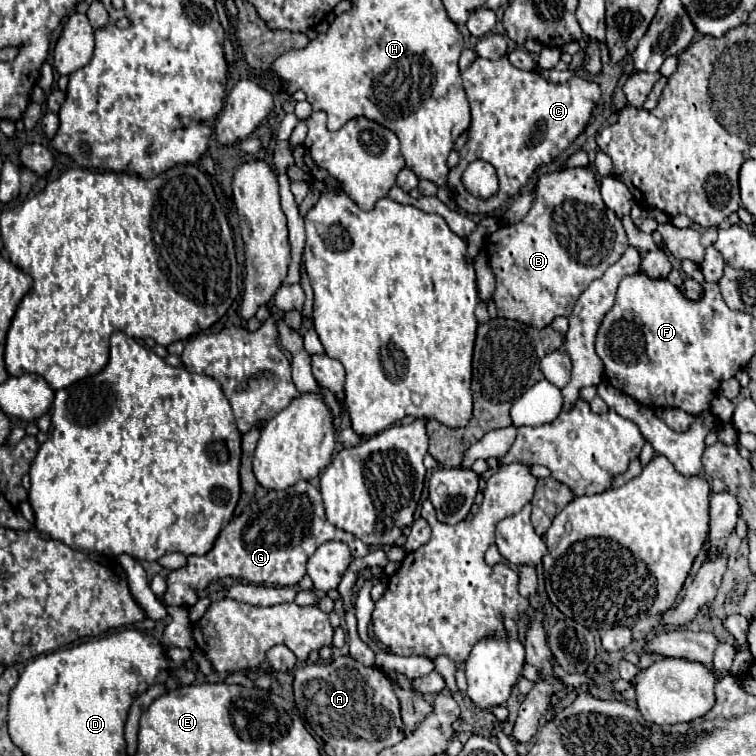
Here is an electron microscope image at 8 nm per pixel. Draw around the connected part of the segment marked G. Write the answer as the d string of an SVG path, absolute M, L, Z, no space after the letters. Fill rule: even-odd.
M297 482L289 490L267 492L255 510L243 510L217 536L213 548L203 556L189 556L187 566L169 574L165 602L169 606L193 606L197 590L209 582L231 576L253 584L297 586L305 576L307 558L325 542L341 540L339 530L325 518L321 492L311 482Z

